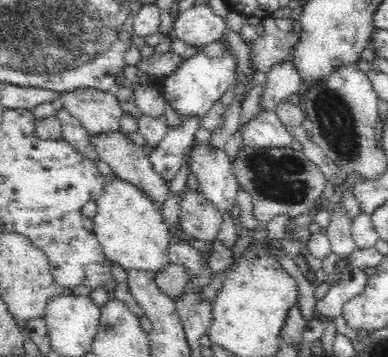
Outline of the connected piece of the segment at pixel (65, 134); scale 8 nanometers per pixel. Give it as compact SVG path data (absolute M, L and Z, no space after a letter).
M65 107L55 112L62 124L62 137L75 150L79 151L85 158L91 162L97 163L99 153L97 149L92 148L91 135L82 127L82 124Z

